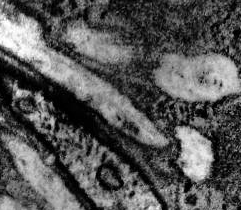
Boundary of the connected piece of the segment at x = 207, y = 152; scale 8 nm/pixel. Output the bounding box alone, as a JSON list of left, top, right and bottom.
[170,125,216,185]

